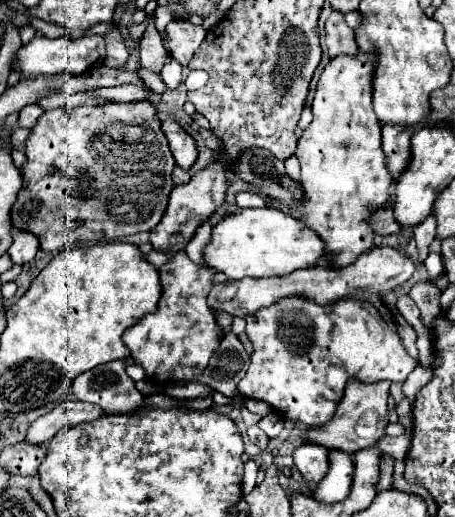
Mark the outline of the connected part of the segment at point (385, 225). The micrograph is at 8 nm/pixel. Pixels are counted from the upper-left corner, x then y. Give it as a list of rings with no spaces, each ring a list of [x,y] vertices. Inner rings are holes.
[[[386,208],[386,210],[380,210],[380,212],[374,212],[372,218],[370,218],[370,224],[374,228],[376,234],[380,236],[386,236],[386,234],[396,234],[402,226],[394,220],[394,212],[392,208]]]

